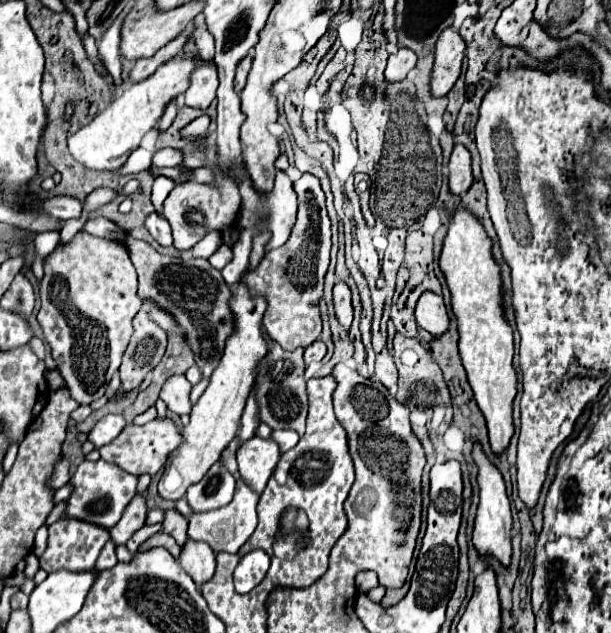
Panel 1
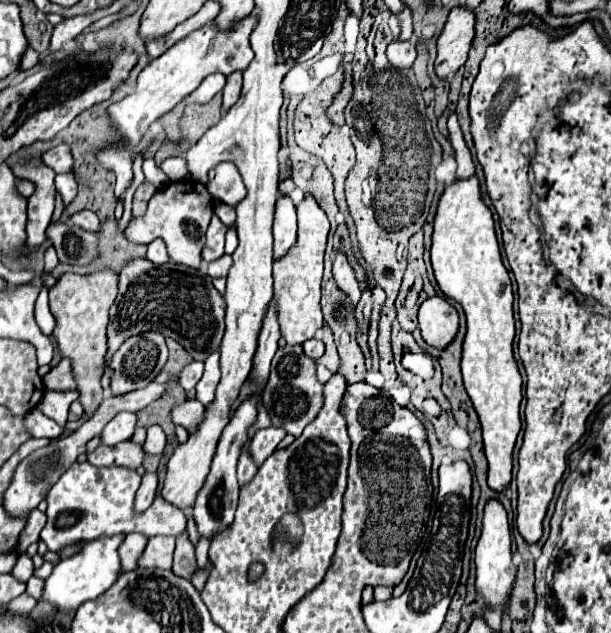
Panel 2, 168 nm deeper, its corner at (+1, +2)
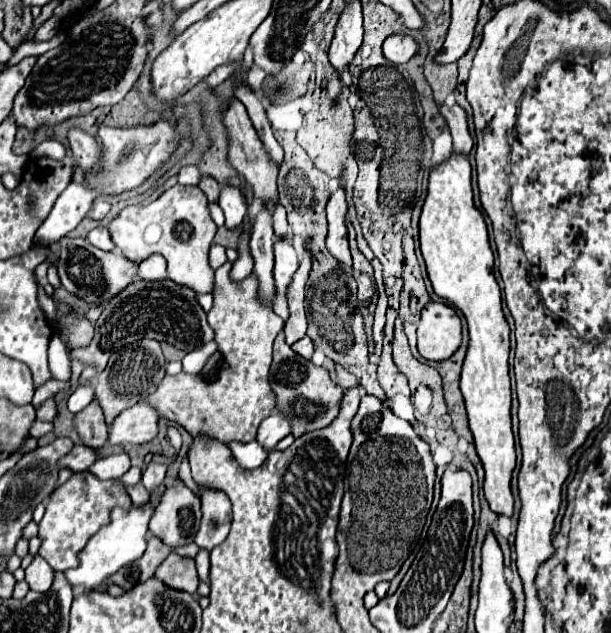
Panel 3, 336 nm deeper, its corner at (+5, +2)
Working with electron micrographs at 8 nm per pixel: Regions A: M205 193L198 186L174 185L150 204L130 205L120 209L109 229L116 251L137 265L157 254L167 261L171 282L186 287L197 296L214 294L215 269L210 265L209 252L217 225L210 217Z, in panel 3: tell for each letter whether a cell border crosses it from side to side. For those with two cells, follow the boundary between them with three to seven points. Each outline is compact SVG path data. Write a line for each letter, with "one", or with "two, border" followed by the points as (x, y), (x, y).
A: one

